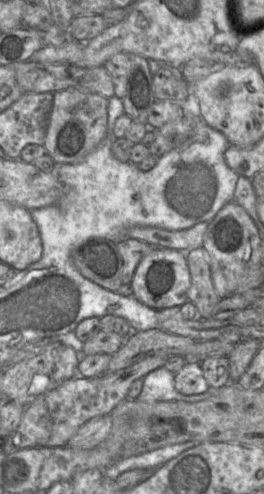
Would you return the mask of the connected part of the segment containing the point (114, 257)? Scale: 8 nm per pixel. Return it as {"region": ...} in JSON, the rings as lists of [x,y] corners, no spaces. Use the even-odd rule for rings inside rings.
{"region":[[[87,240],[73,251],[71,260],[82,276],[106,290],[116,292],[123,285],[123,260],[116,243],[110,240]]]}

